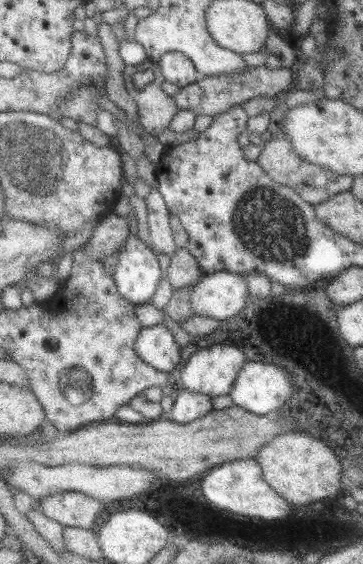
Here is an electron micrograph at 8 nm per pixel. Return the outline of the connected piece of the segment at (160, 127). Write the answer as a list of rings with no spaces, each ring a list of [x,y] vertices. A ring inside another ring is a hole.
[[[146,58],[142,65],[146,65],[146,63],[150,63],[148,69],[151,69],[154,74],[152,83],[143,89],[135,89],[131,77],[136,73],[136,67],[125,65],[122,84],[124,84],[124,90],[128,92],[128,96],[136,104],[138,124],[144,128],[144,132],[156,136],[167,129],[172,117],[176,114],[177,107],[173,97],[168,97],[160,87],[165,80],[158,69],[157,60],[155,59],[152,63],[152,58]]]

